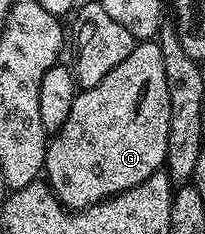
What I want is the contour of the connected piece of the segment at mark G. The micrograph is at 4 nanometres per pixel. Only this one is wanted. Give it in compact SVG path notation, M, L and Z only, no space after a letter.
M142 41L100 81L100 85L83 87L72 101L68 121L53 132L46 145L45 182L63 207L71 211L83 211L85 207L97 207L111 195L119 195L148 181L152 173L163 170L168 153L168 125L172 109L168 101L168 77L164 73L162 45L158 41Z

